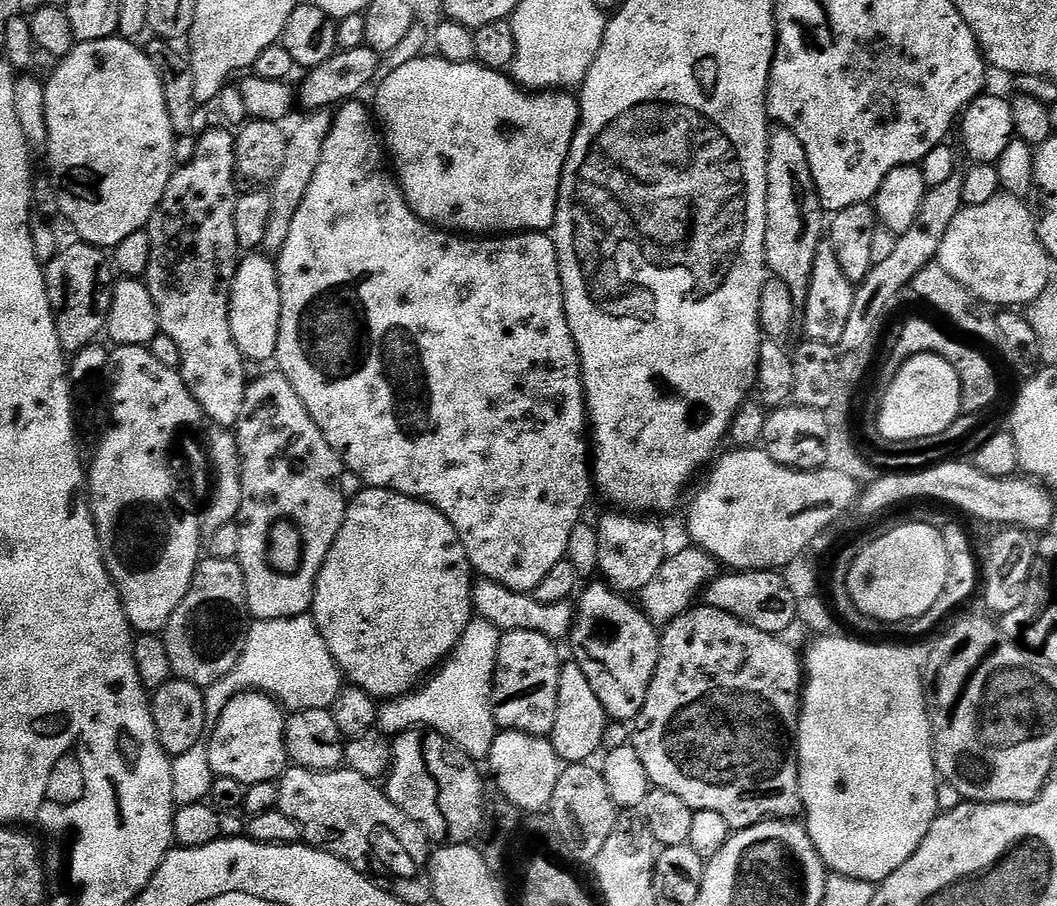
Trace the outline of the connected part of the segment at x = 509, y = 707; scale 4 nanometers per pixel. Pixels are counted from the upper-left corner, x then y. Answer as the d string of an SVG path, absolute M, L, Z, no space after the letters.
M514 630L501 635L496 654L496 669L492 674L492 717L497 729L551 737L554 714L558 710L558 674L562 663L562 657L556 648L559 648L557 641L534 630Z

